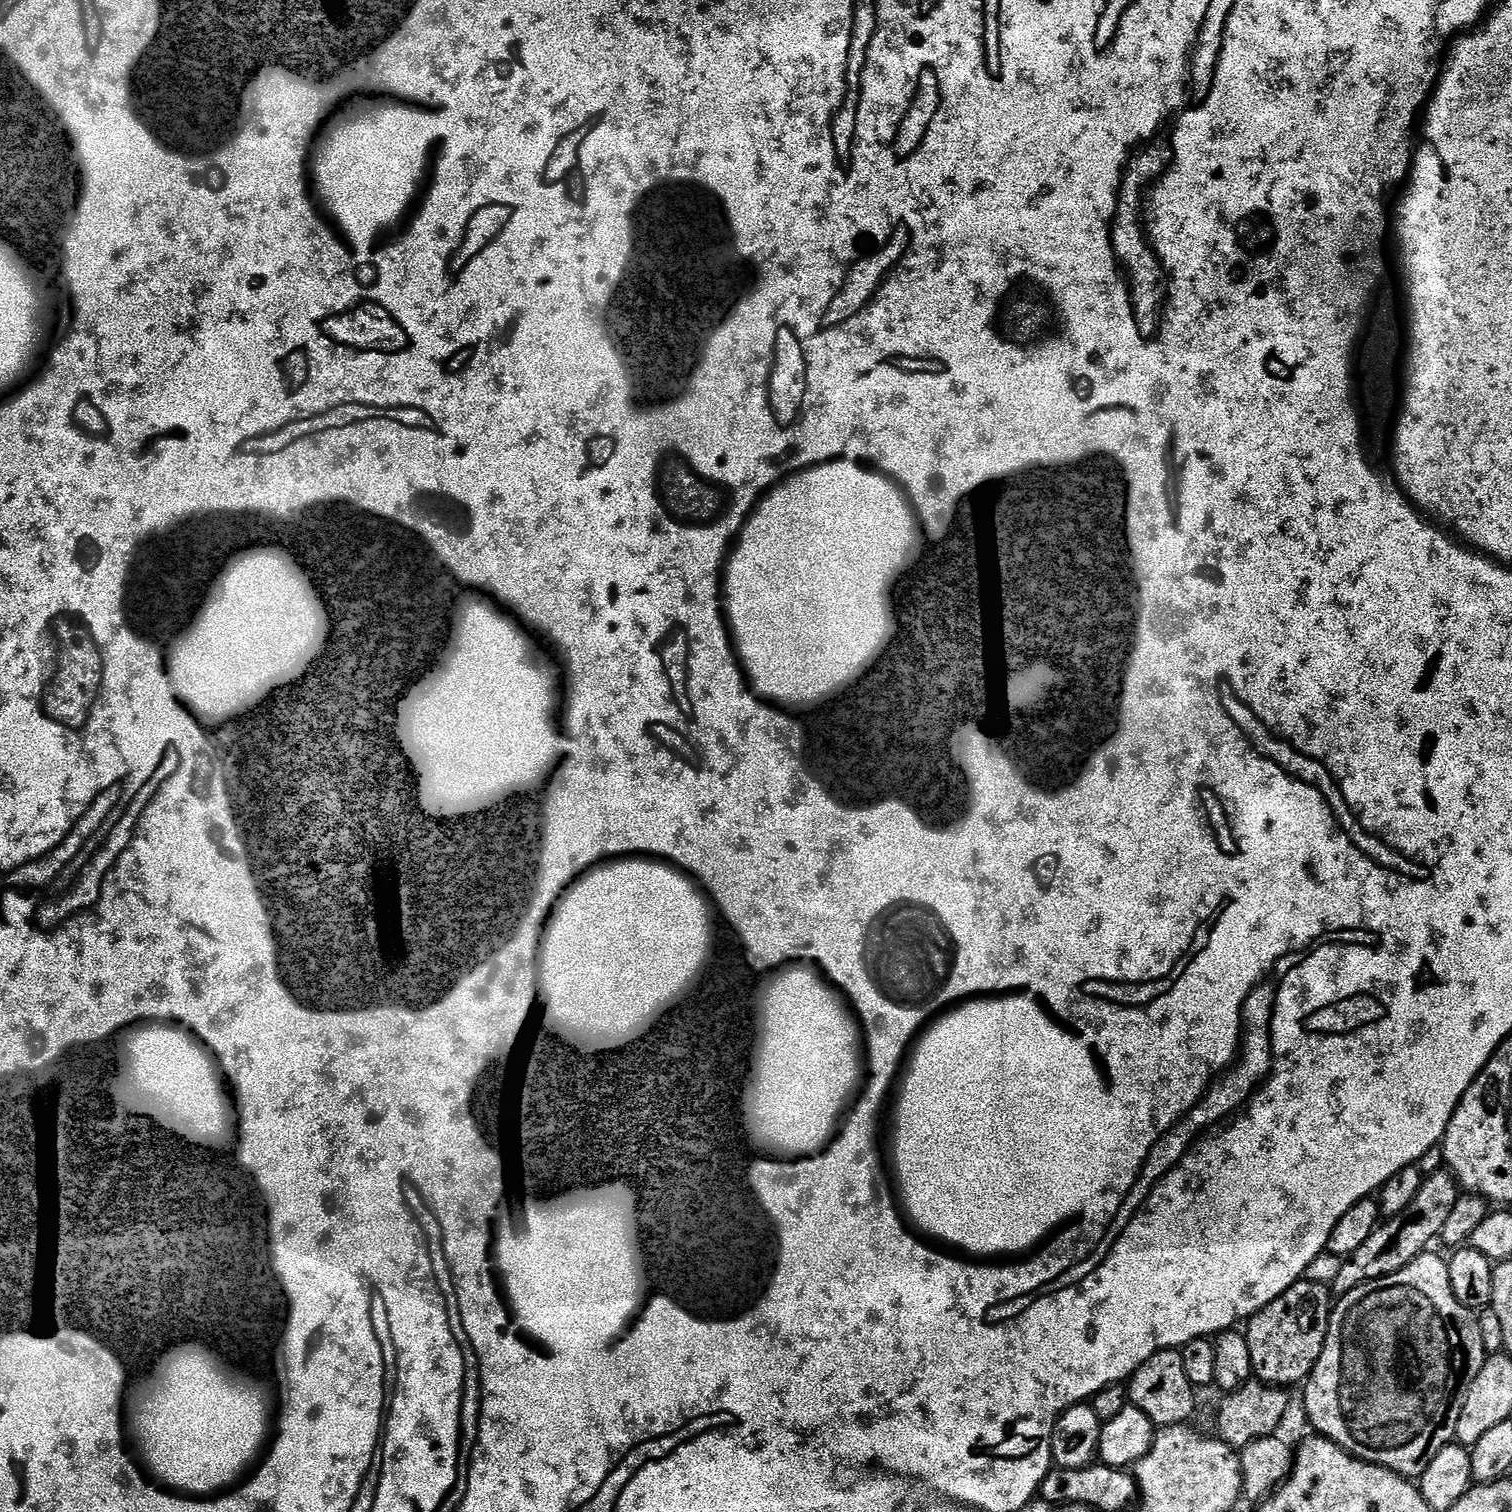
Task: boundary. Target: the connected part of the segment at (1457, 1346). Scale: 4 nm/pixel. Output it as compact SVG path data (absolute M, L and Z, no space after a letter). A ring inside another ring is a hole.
M1435 1251L1423 1252L1410 1266L1390 1274L1386 1278L1371 1280L1360 1284L1354 1290L1350 1290L1345 1296L1339 1297L1331 1305L1328 1314L1328 1329L1326 1330L1326 1342L1322 1346L1322 1354L1309 1374L1304 1391L1304 1412L1308 1420L1313 1424L1315 1431L1321 1436L1328 1437L1352 1453L1357 1460L1369 1460L1372 1464L1382 1464L1385 1468L1399 1473L1400 1476L1418 1478L1434 1462L1434 1454L1442 1450L1447 1444L1456 1439L1456 1427L1458 1426L1458 1414L1462 1414L1462 1402L1466 1402L1466 1394L1470 1390L1470 1382L1478 1374L1478 1370L1484 1365L1486 1353L1482 1334L1480 1333L1480 1321L1474 1315L1473 1309L1462 1306L1450 1286L1450 1270L1448 1261L1442 1255L1435 1256Z

